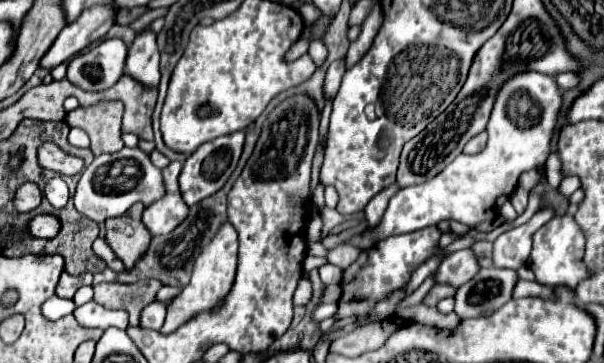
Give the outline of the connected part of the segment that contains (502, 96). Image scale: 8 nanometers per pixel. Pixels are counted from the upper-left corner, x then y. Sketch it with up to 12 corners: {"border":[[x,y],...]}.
{"border":[[517,72],[495,96],[485,150],[399,190],[347,244],[497,218],[545,164],[561,94]]}

